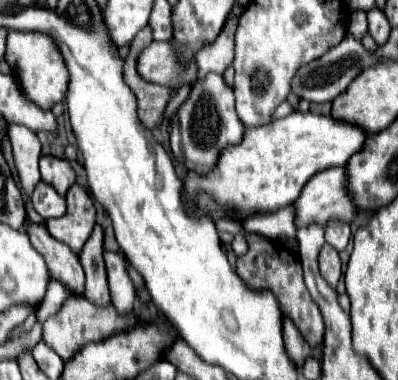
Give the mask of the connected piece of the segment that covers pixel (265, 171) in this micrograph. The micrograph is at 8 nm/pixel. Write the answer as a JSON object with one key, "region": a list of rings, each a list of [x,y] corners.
{"region":[[[293,112],[281,120],[245,128],[245,136],[237,148],[229,148],[217,168],[201,180],[187,172],[185,178],[185,198],[193,200],[193,188],[205,188],[213,192],[221,204],[233,204],[241,216],[249,218],[253,214],[277,212],[279,208],[295,202],[311,176],[327,168],[345,166],[353,154],[363,150],[367,134],[353,122],[337,120],[333,116],[323,116],[315,112]]]}

